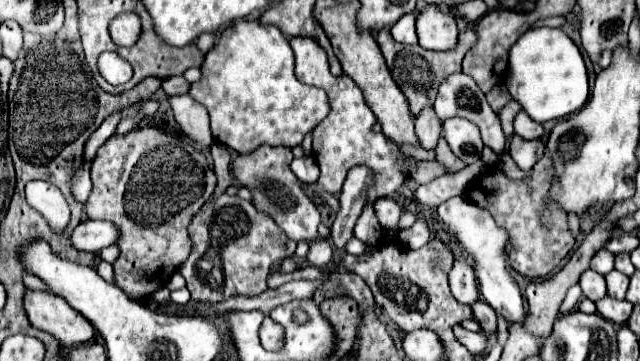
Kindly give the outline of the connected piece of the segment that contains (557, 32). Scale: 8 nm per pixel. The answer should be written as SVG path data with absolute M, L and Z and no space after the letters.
M531 28L509 52L509 94L539 124L565 118L583 108L589 96L589 78L577 44L561 28Z

